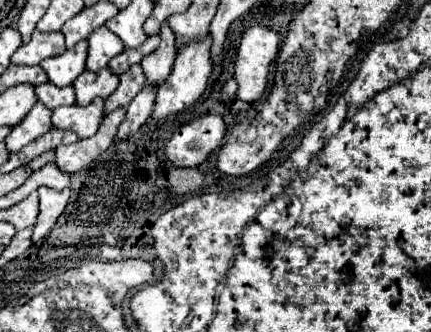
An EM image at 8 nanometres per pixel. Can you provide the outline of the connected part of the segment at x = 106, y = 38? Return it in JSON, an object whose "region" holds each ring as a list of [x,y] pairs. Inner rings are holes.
{"region":[[[107,27],[97,29],[97,33],[93,33],[93,37],[89,37],[87,71],[97,73],[97,71],[105,69],[107,63],[121,53],[121,49],[125,49],[125,45],[113,31],[109,31]]]}

